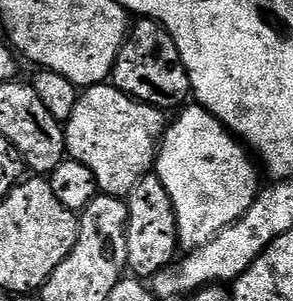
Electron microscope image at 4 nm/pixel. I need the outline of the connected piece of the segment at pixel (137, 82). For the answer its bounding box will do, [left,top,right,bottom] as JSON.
[111,18,191,108]

